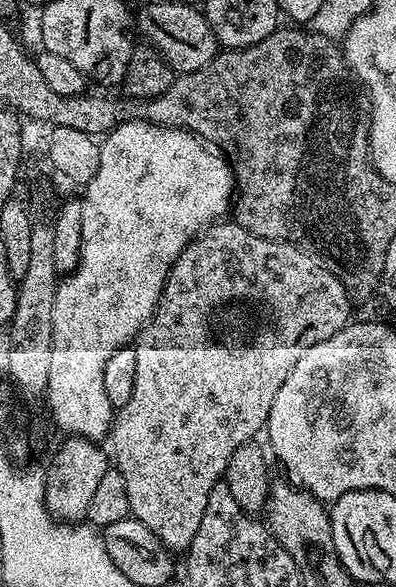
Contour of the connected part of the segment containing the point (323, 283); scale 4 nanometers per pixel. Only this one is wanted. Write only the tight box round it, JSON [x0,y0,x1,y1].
[108,219,351,551]

